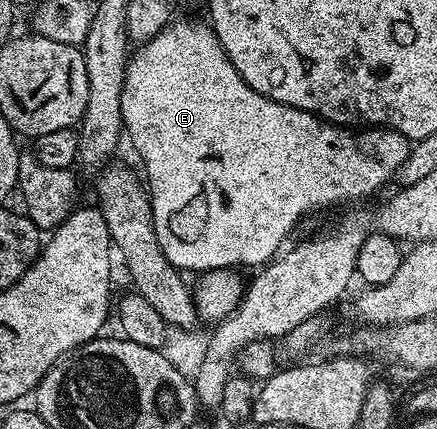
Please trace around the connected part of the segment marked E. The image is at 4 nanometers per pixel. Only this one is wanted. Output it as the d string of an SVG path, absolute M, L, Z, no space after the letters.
M173 20L164 29L159 30L153 38L137 45L131 51L128 67L124 69L124 87L122 88L122 120L126 138L132 141L134 149L140 153L144 161L143 173L146 175L146 189L152 199L152 215L154 216L154 232L158 236L158 244L162 252L166 252L166 260L174 264L181 272L196 270L227 270L240 266L263 267L273 261L281 253L288 233L307 216L311 210L324 210L327 206L336 206L339 202L352 202L355 198L368 198L375 190L380 190L388 181L397 177L410 149L409 139L403 138L396 130L387 128L368 128L357 132L352 128L337 126L321 120L317 115L276 102L272 98L262 96L230 64L230 56L222 48L218 36L211 25L204 22L179 22Z

